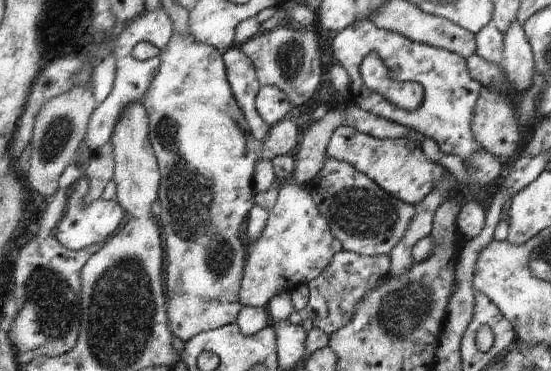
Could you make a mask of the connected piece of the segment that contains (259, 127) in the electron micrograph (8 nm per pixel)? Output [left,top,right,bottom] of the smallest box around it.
[222,45,269,141]

